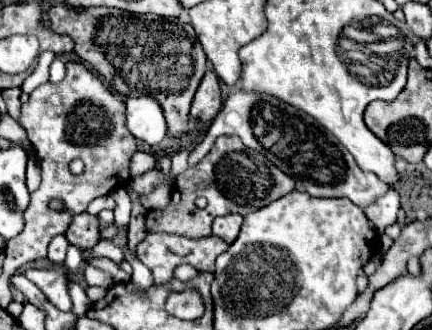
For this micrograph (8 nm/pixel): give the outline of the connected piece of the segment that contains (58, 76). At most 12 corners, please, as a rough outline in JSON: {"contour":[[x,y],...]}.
{"contour":[[61,59],[51,63],[49,83],[59,83],[65,77],[65,63]]}

